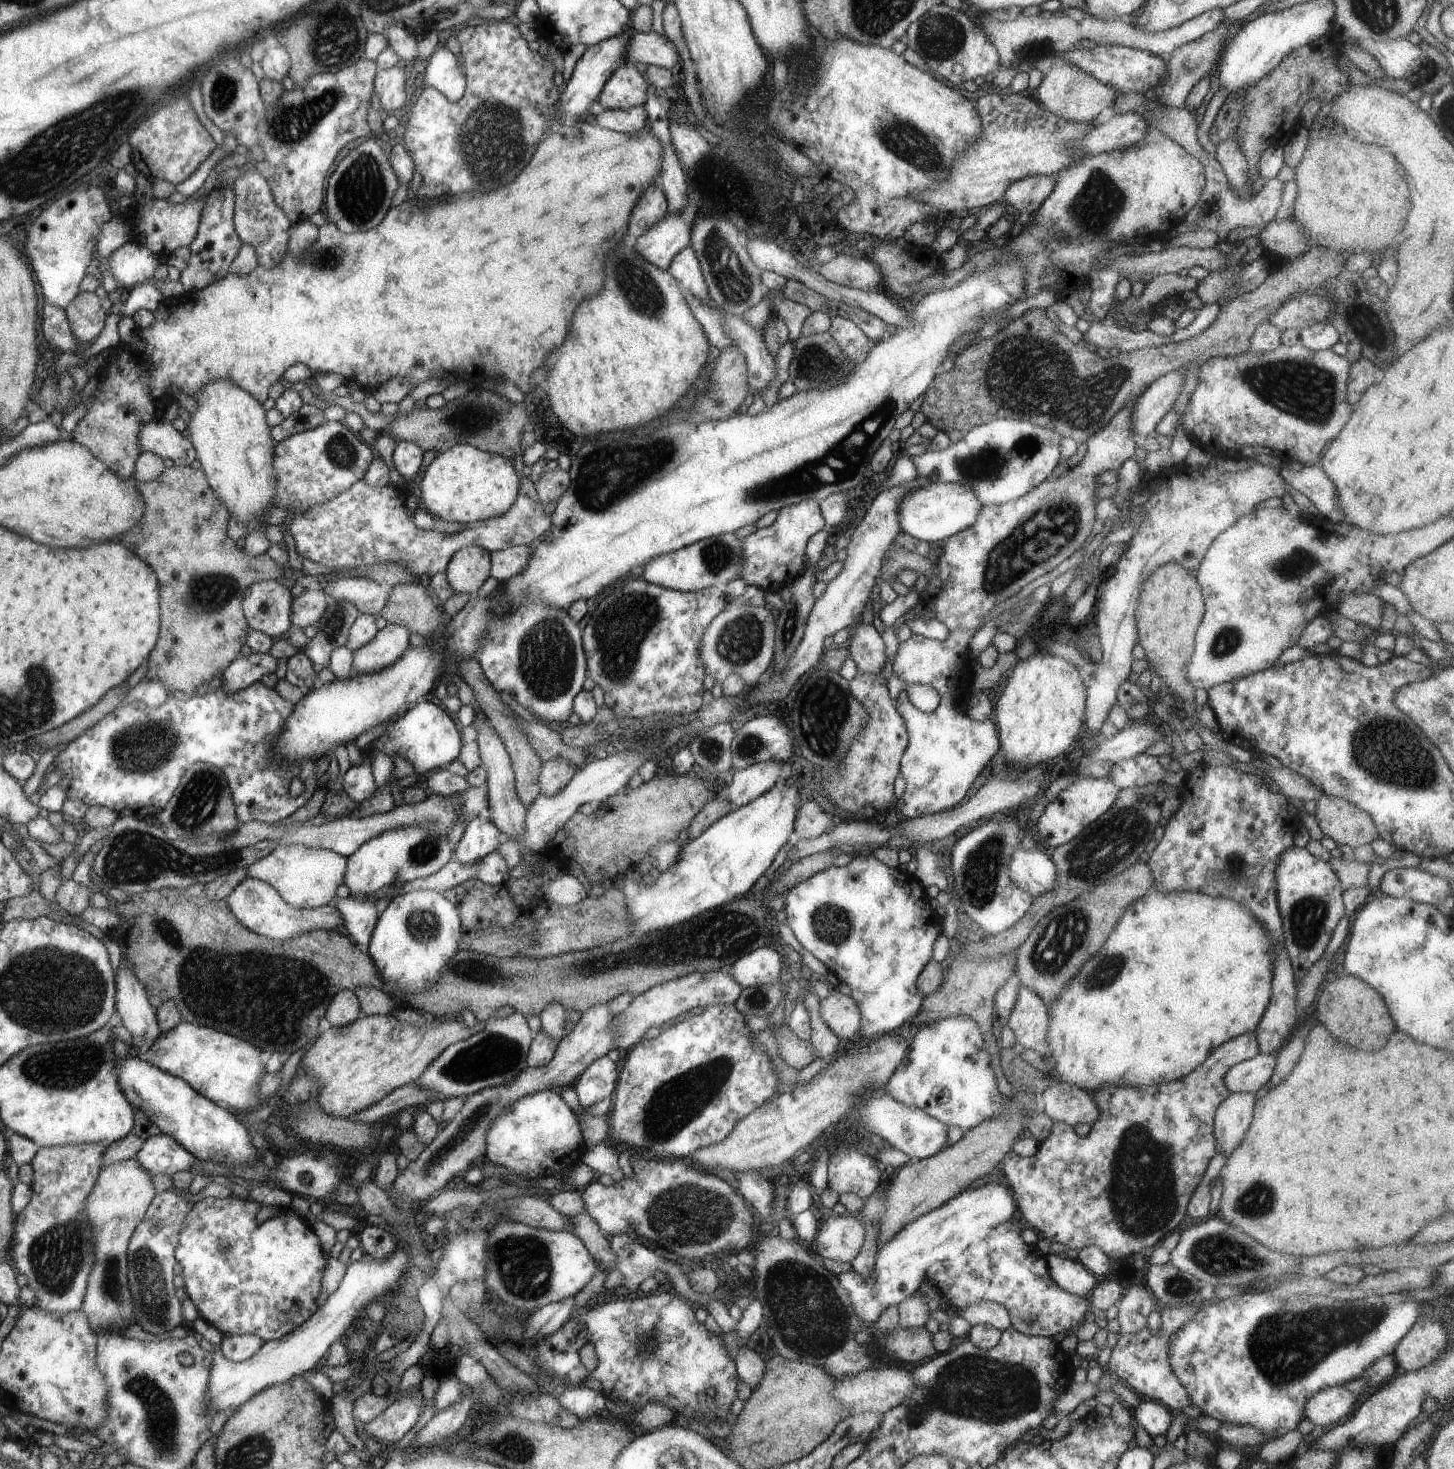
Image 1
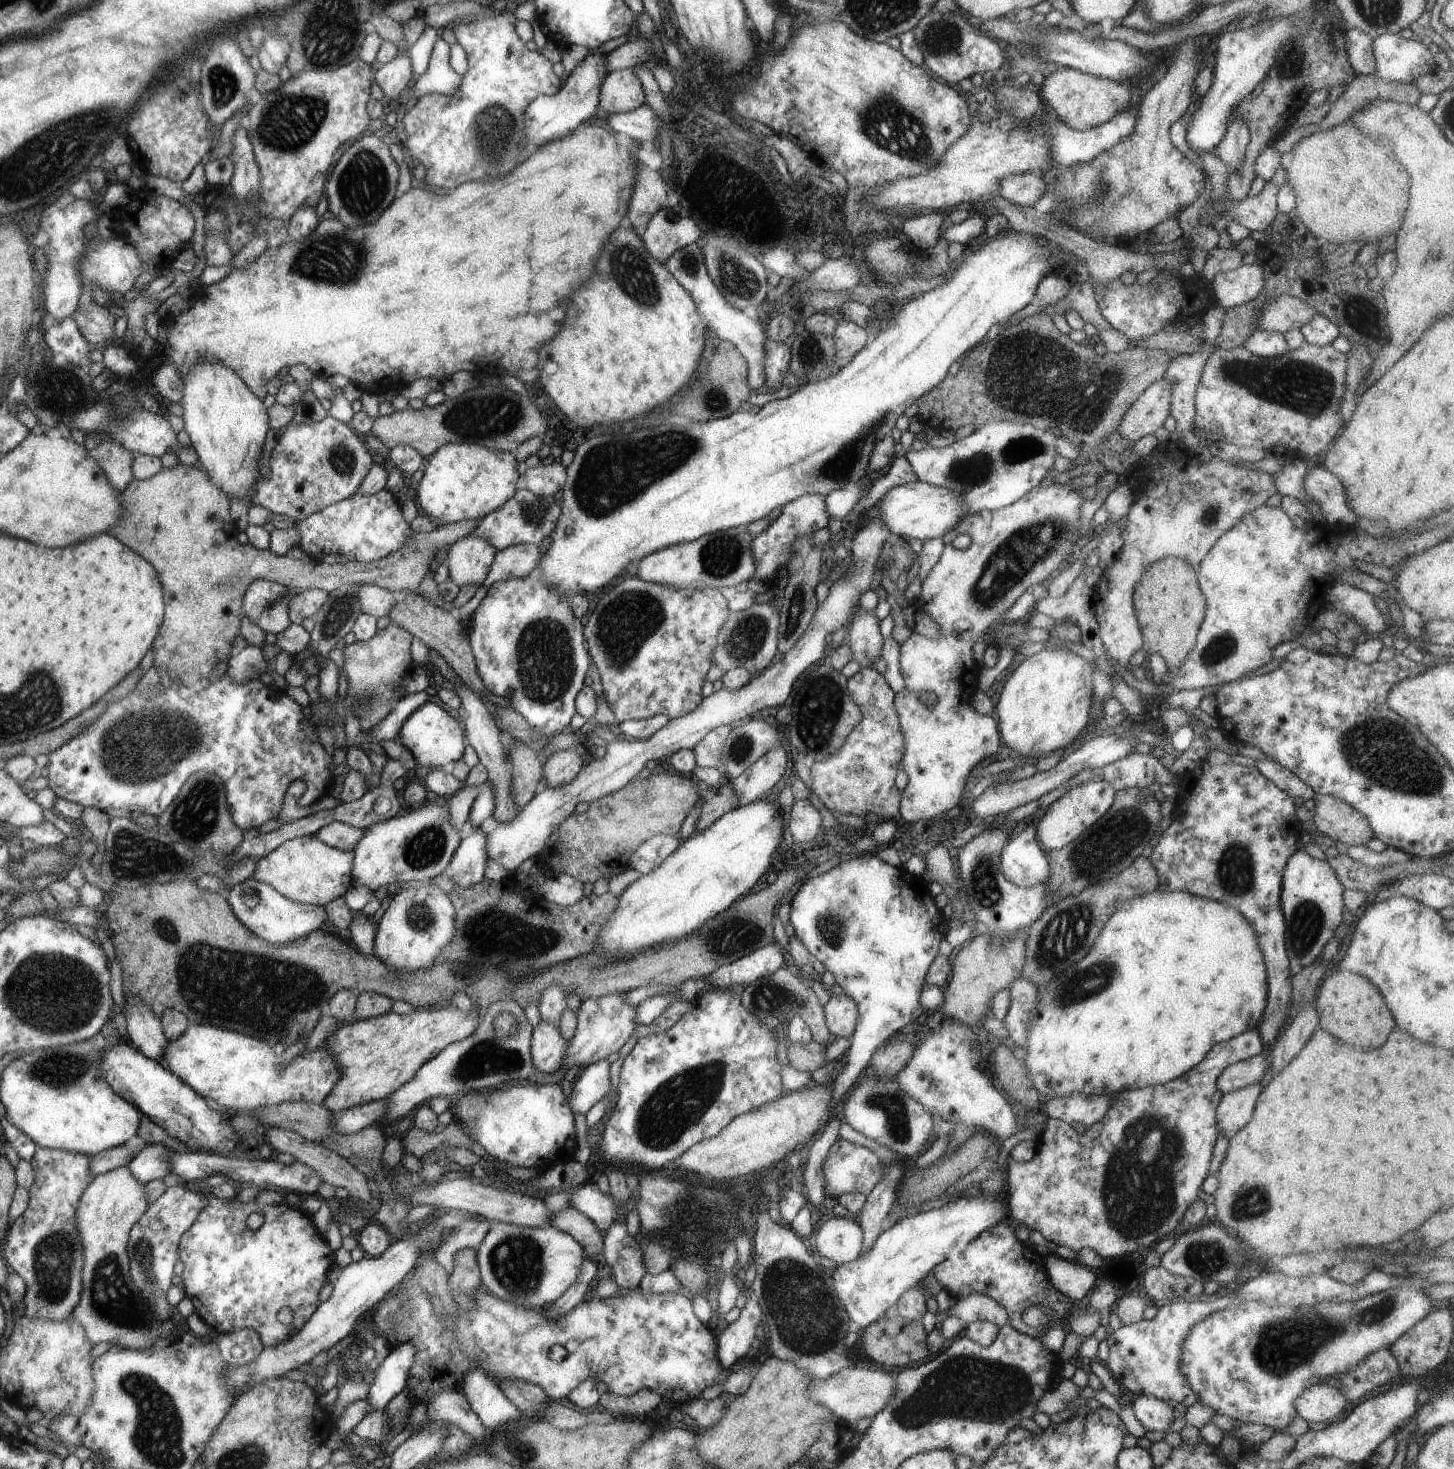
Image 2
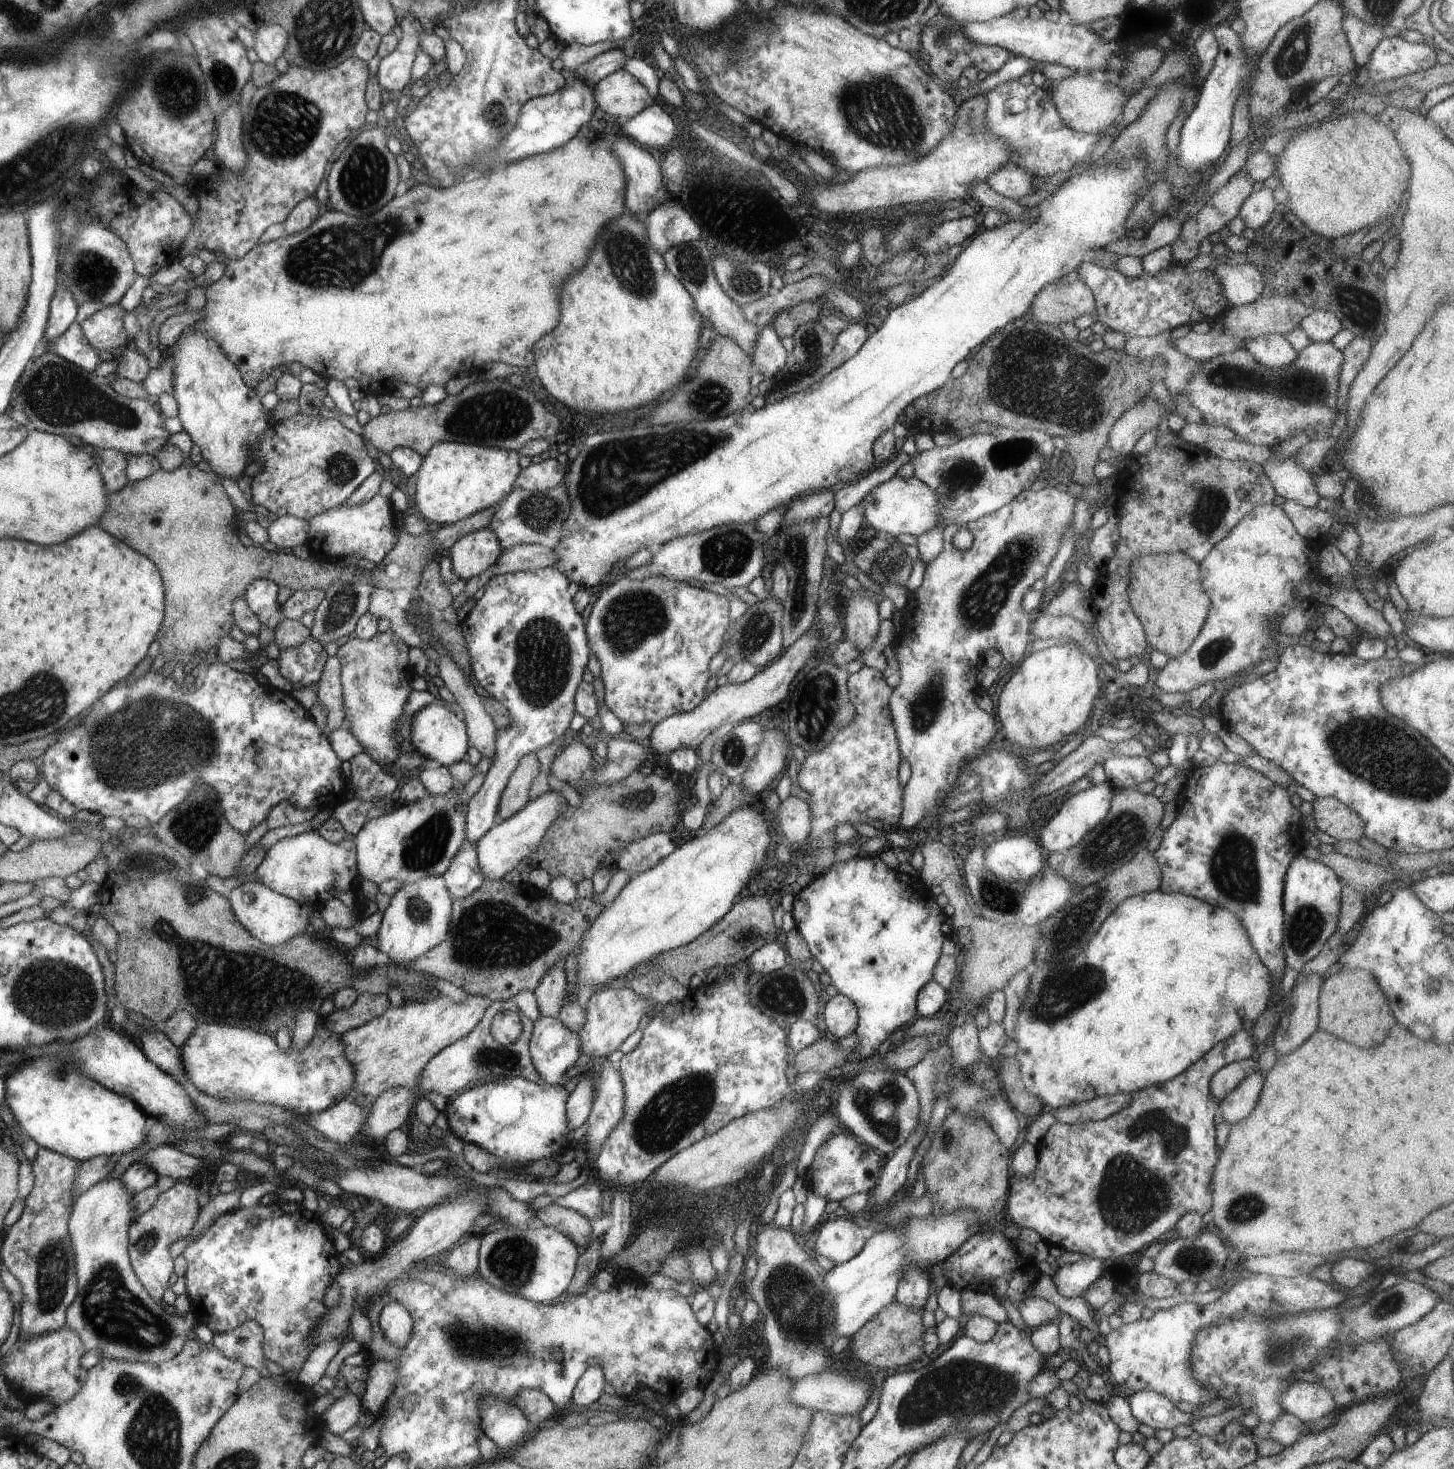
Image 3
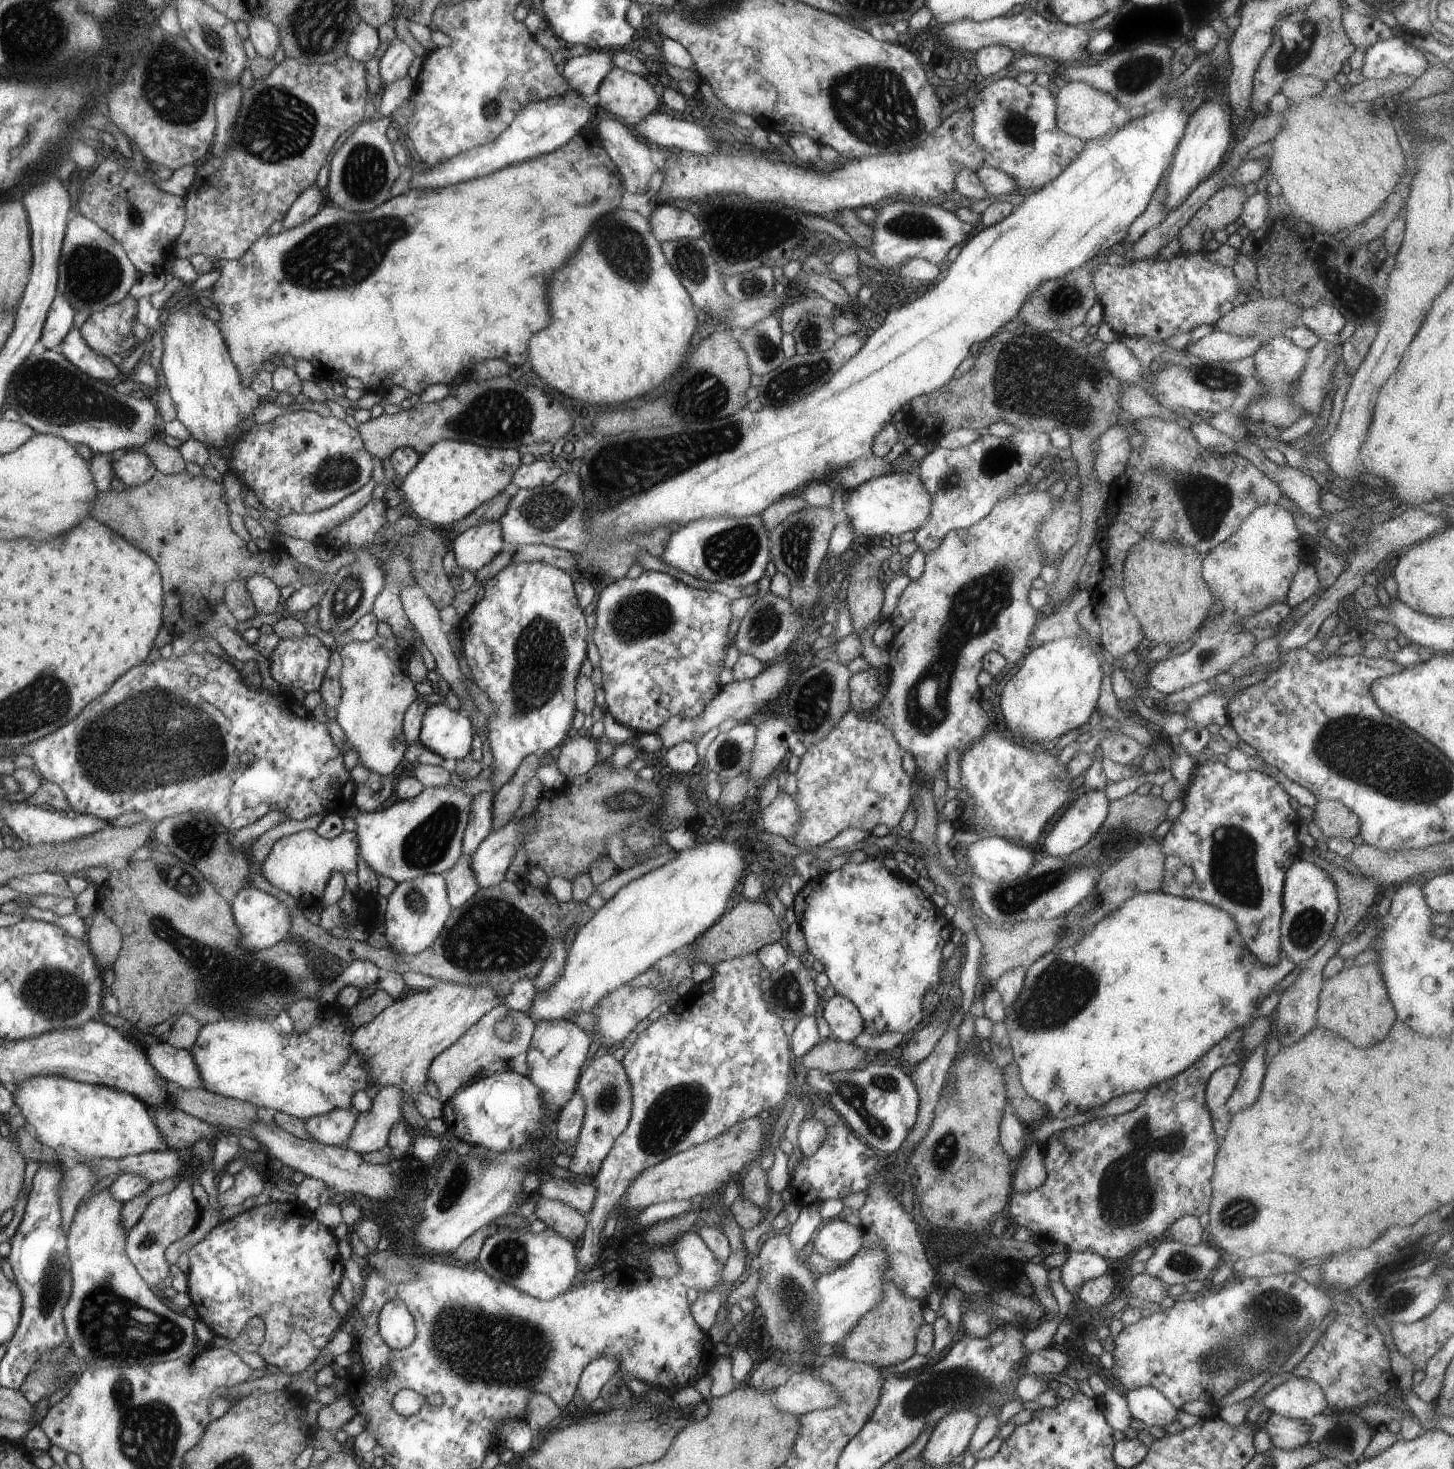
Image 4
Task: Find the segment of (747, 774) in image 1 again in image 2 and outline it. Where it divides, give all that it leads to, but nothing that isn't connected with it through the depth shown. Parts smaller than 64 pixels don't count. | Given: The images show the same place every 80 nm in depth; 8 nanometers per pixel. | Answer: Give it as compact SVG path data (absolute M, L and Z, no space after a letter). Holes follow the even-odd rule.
M782 745L774 747L733 779L733 789L739 798L744 798L748 802L760 800L768 790L774 788L774 785L781 784L785 773L790 773L788 756Z

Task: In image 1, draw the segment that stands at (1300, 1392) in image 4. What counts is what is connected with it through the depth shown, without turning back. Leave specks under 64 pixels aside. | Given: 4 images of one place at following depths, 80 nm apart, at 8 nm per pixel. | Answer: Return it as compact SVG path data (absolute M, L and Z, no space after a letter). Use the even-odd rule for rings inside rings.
M1344 1385L1330 1387L1314 1393L1306 1403L1305 1418L1326 1430L1346 1418L1356 1406L1358 1398Z

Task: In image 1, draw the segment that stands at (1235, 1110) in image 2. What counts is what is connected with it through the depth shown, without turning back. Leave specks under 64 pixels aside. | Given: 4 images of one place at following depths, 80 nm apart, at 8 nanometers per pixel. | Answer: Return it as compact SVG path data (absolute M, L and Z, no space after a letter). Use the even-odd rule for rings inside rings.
M1235 1093L1227 1096L1226 1100L1223 1100L1222 1104L1216 1109L1213 1122L1213 1135L1217 1152L1222 1153L1226 1160L1228 1160L1229 1156L1234 1152L1234 1149L1237 1149L1243 1141L1253 1119L1256 1101L1257 1099L1254 1093Z

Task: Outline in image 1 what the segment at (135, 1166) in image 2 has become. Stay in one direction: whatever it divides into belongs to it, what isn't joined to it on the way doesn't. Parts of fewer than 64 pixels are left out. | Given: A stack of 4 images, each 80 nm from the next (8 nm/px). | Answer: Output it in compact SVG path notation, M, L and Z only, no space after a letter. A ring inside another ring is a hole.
M168 1133L147 1138L135 1156L153 1176L171 1175L182 1170L193 1172L197 1168L193 1153Z

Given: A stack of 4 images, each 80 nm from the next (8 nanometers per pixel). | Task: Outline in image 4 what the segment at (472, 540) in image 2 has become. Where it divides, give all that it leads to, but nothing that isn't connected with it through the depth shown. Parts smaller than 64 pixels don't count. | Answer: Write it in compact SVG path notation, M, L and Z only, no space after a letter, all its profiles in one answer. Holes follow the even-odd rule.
M494 521L465 530L451 544L456 564L477 573L502 552L503 534L500 524Z

